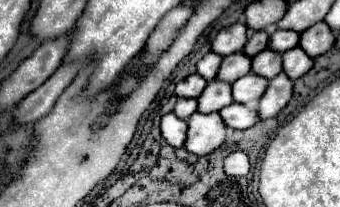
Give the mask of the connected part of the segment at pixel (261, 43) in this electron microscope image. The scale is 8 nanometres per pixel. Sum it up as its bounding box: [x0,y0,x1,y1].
[243,31,269,57]

